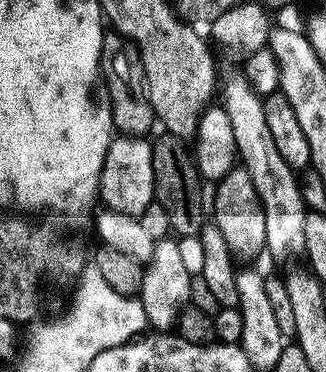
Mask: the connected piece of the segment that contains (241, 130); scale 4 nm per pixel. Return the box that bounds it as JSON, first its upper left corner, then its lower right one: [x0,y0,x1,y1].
[222,80,306,258]

